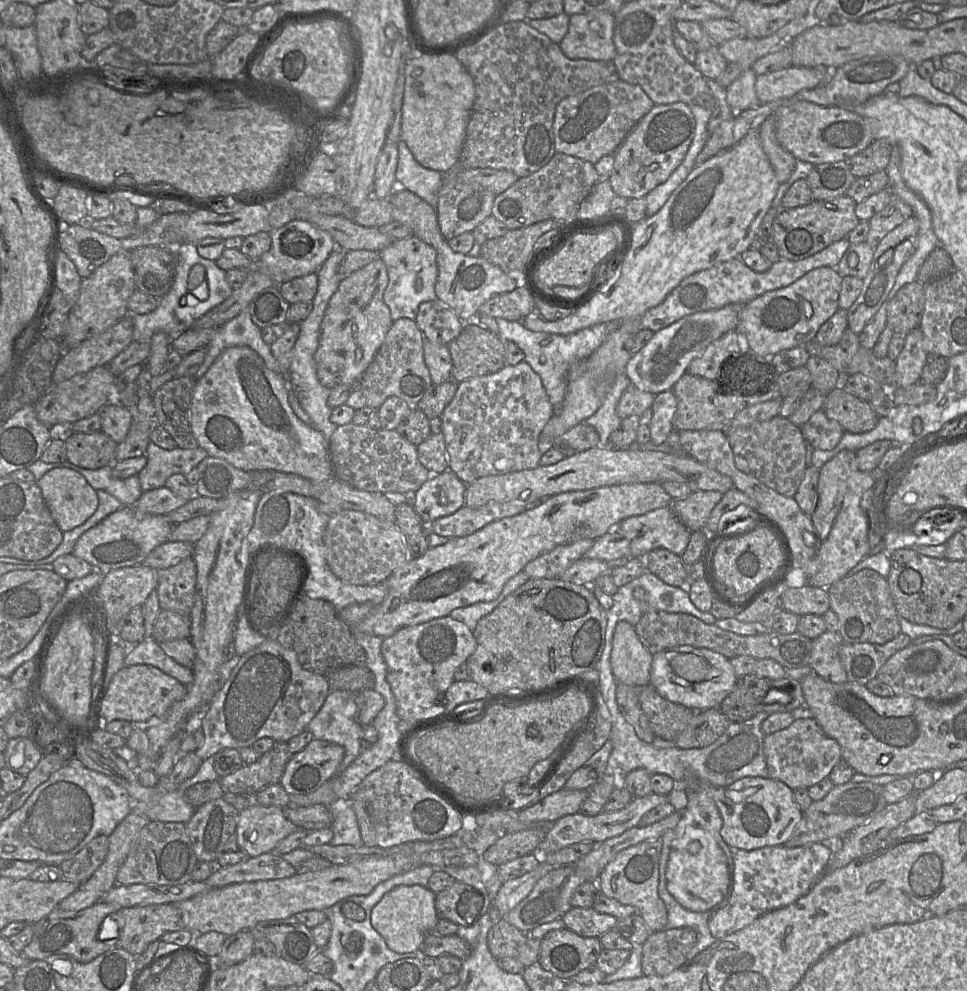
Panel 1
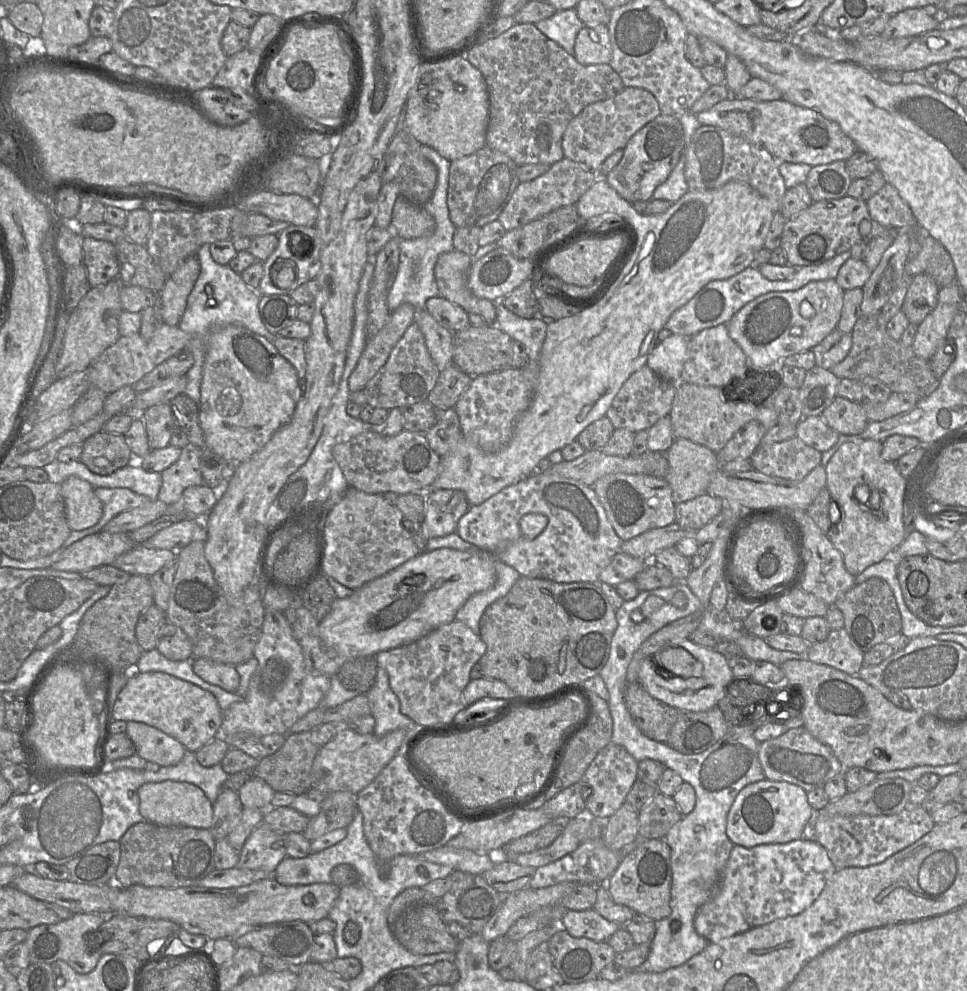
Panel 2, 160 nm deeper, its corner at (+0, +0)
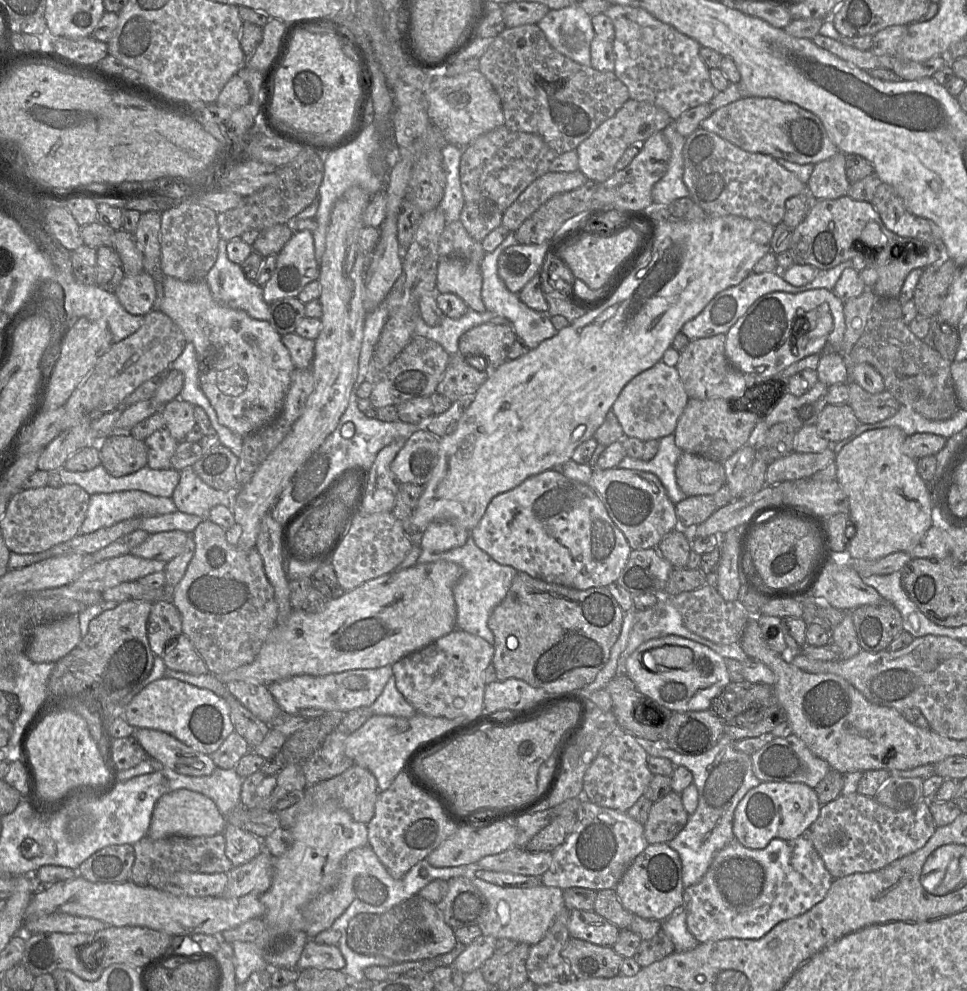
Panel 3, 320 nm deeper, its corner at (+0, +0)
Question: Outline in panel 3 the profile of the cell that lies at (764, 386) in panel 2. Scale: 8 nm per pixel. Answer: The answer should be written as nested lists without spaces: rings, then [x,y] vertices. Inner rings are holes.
[[[781,374],[747,387],[743,395],[730,398],[728,408],[732,412],[751,412],[759,419],[765,417],[788,393],[788,379]]]

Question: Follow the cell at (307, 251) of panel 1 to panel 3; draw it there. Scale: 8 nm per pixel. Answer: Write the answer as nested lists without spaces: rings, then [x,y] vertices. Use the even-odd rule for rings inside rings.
[[[294,232],[277,254],[275,270],[263,286],[263,299],[271,304],[278,299],[297,297],[308,283],[318,280],[319,275],[313,232]]]

